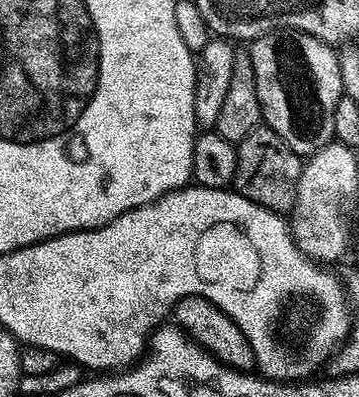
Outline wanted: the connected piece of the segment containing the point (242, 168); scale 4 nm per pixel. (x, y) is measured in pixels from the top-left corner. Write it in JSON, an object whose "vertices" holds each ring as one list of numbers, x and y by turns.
{"vertices":[[261,124,236,146,234,189,237,194,246,196,246,200,254,200,254,204,264,206,267,210,288,212,295,202,301,167,301,155,294,153,282,136]]}

